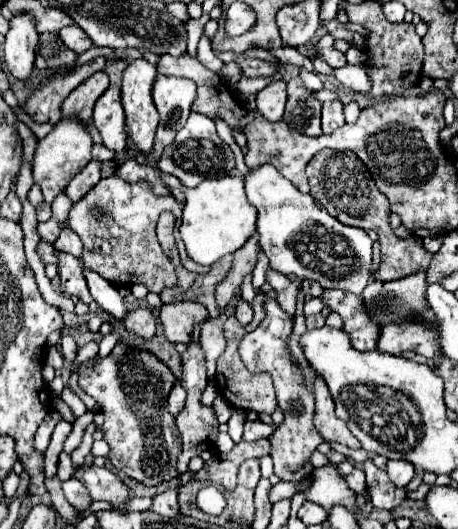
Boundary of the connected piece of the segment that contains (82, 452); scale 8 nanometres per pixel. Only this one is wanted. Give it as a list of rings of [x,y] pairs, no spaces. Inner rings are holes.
[[[90,424],[88,428],[86,428],[86,434],[84,434],[84,440],[80,442],[80,446],[70,454],[70,458],[72,458],[72,462],[76,464],[76,466],[82,466],[84,464],[84,460],[92,454],[92,434],[94,434],[94,430],[96,430],[96,426],[94,424]]]

